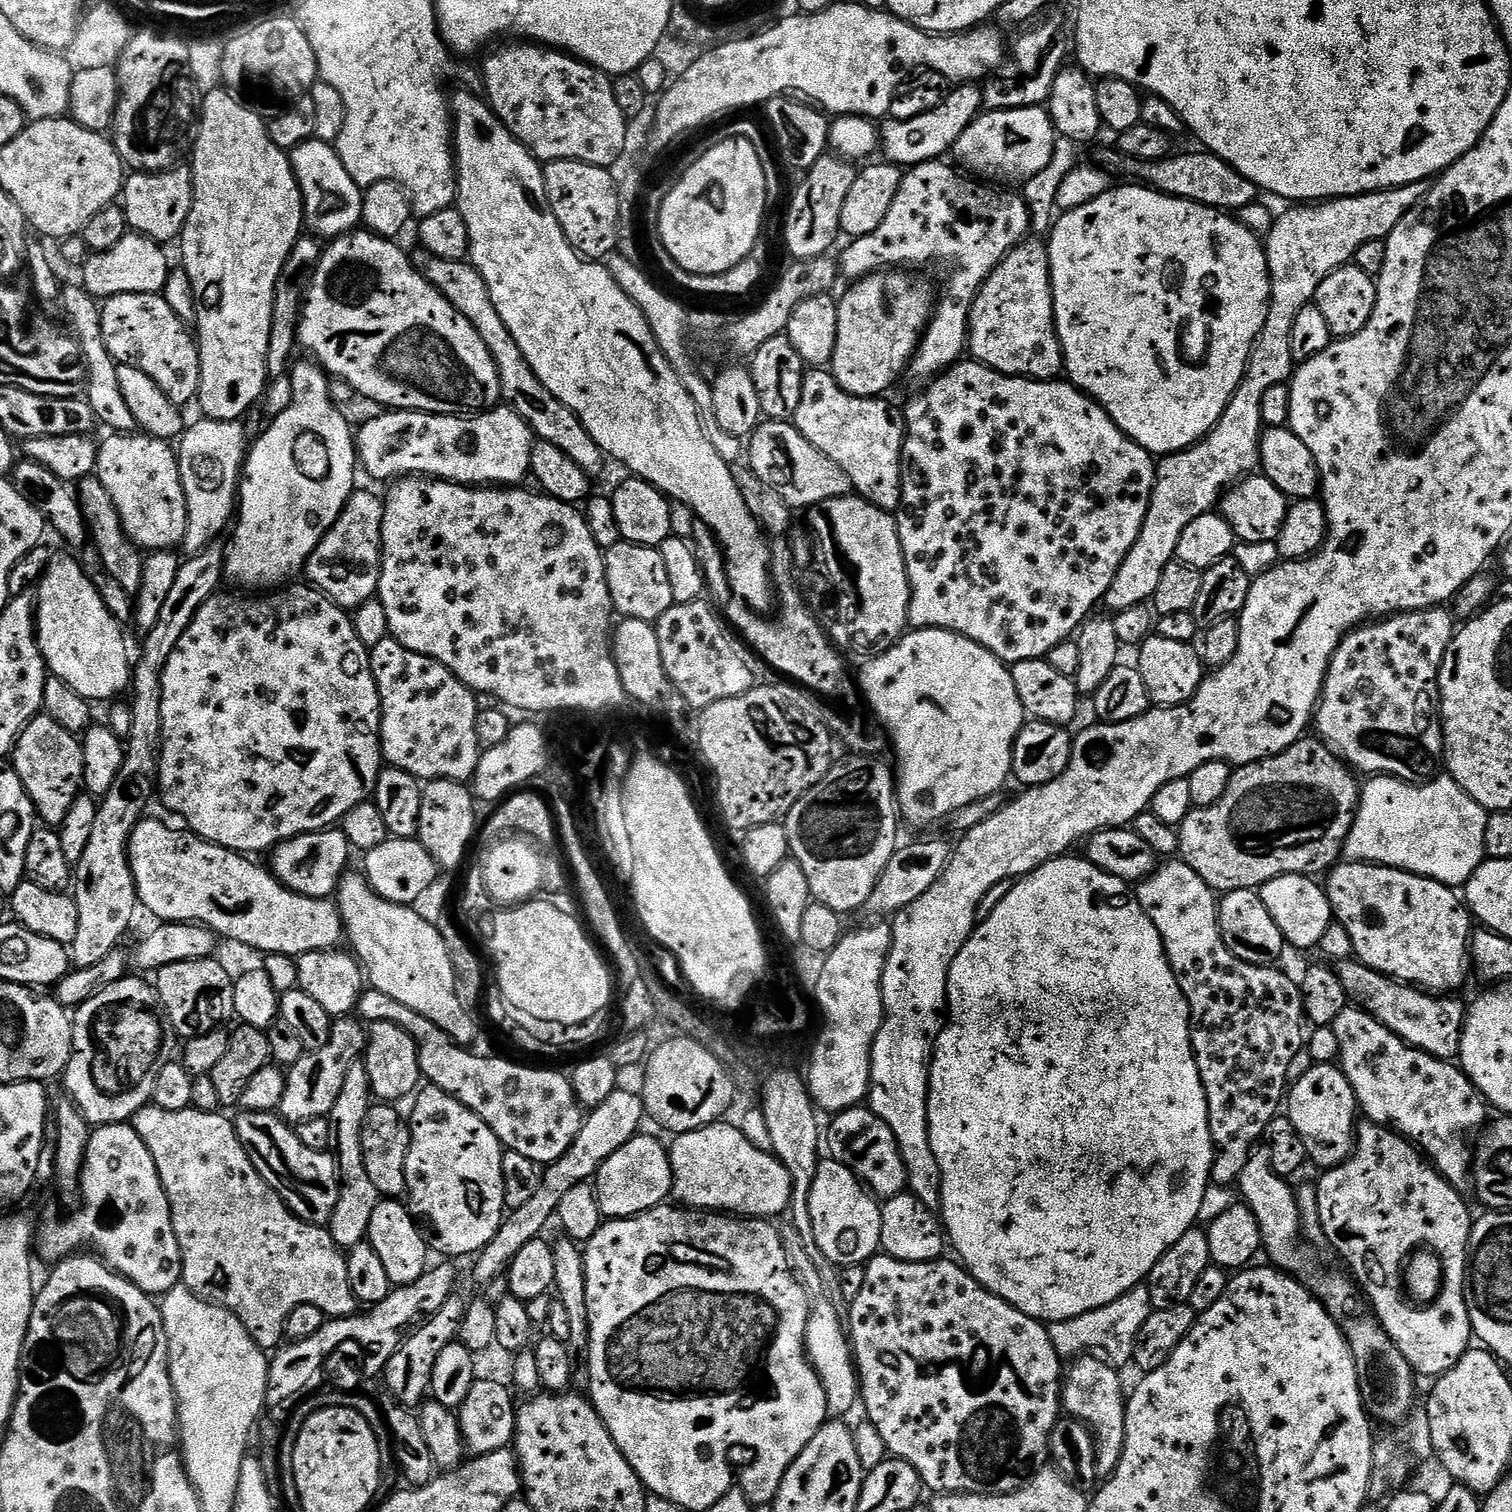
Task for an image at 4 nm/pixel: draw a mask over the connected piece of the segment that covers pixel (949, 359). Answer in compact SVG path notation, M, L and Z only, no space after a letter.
M929 160L927 164L918 164L909 167L907 171L901 175L900 185L898 186L898 194L894 194L894 202L890 205L890 211L886 213L886 219L882 221L882 226L878 226L878 230L874 230L874 234L866 234L865 236L857 236L851 241L852 244L845 250L841 256L838 256L838 268L841 273L844 272L849 276L849 281L855 282L863 280L864 277L873 275L881 270L892 270L897 266L912 266L908 264L928 264L931 260L936 260L938 267L944 271L944 297L937 299L934 304L934 311L931 320L928 322L927 329L920 341L920 346L916 350L916 355L912 357L910 365L910 376L916 380L931 381L933 378L951 368L965 355L968 347L968 319L970 318L970 310L974 298L978 294L978 290L986 282L986 278L994 271L1002 262L1002 258L1006 258L1006 254L1010 254L1010 250L1014 250L1029 235L1032 227L1031 214L1028 212L1027 203L1023 195L1016 190L1005 190L1000 186L993 186L990 183L983 183L971 175L965 174L963 171L955 170L950 165L944 164L940 160Z

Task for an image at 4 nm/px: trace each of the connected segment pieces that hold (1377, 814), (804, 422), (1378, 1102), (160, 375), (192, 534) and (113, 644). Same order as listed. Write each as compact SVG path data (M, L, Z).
M1447 774L1422 784L1410 784L1396 776L1373 775L1363 781L1360 789L1360 805L1356 808L1350 834L1344 839L1343 855L1352 862L1400 868L1415 876L1424 876L1427 880L1447 884L1449 888L1456 890L1459 889L1459 884L1460 887L1467 885L1478 866L1486 859L1484 843L1489 815L1488 809L1470 798L1470 794L1459 788L1455 780Z
M812 368L805 371L804 381L802 382L802 398L798 402L798 410L794 417L796 428L802 434L802 438L806 438L806 442L810 442L810 446L818 446L818 450L822 450L822 454L826 454L826 458L830 458L830 462L834 462L846 474L846 478L850 478L855 495L861 496L863 500L869 500L874 506L878 506L882 511L889 514L895 513L900 507L900 499L902 498L902 474L904 473L904 437L906 435L906 425L901 409L898 407L891 408L887 404L887 399L855 396L846 390L842 390L842 386L836 379L832 377L831 371L824 368Z
M1355 1006L1344 1008L1330 1027L1336 1032L1340 1047L1339 1067L1354 1090L1359 1111L1363 1115L1365 1112L1368 1115L1365 1117L1371 1123L1391 1128L1393 1132L1399 1132L1405 1140L1415 1144L1432 1167L1454 1188L1467 1189L1467 1184L1469 1187L1473 1183L1473 1153L1470 1151L1470 1140L1468 1144L1467 1138L1460 1132L1472 1132L1475 1128L1483 1129L1490 1120L1490 1115L1488 1116L1490 1105L1484 1099L1484 1095L1474 1087L1470 1077L1455 1063L1439 1060L1420 1048L1407 1044L1403 1038L1393 1034L1386 1026L1382 1026L1382 1022L1375 1020L1363 1008Z
M143 292L142 294L118 294L107 297L100 309L102 314L102 338L106 342L106 350L117 365L129 364L134 370L142 370L170 398L170 402L181 406L195 401L200 394L200 383L202 382L202 366L200 365L200 349L198 340L190 331L189 325L181 322L178 314L170 310L170 302L164 300L163 295L154 292Z
M200 418L197 424L189 423L179 439L180 477L186 494L186 534L182 548L188 554L202 552L217 543L237 511L238 489L248 449L243 424L241 419Z
M56 556L44 568L40 589L34 592L36 641L51 675L62 678L89 702L112 702L123 697L120 695L127 693L133 683L124 628L107 608L99 587L94 582L92 585L85 565L77 557L76 560Z

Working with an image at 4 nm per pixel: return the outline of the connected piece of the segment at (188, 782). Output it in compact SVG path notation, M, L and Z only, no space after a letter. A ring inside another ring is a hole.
M293 583L291 586L285 587L283 590L273 591L271 594L256 594L251 600L251 595L236 594L240 596L222 596L215 594L197 610L195 618L190 622L189 628L182 638L178 639L177 648L170 654L169 661L164 666L164 672L161 674L161 744L159 750L159 775L158 775L158 800L165 804L172 812L177 812L182 819L185 820L187 827L196 835L201 836L203 840L208 840L212 844L217 844L223 848L229 848L231 852L239 852L241 854L256 854L252 852L271 853L282 842L286 842L295 836L302 834L310 834L311 832L323 832L326 828L339 825L343 821L344 816L350 810L354 810L354 806L358 806L364 800L372 800L376 791L376 783L382 771L382 753L380 751L380 695L378 694L378 686L374 682L374 674L372 673L372 658L370 649L364 645L362 638L358 638L358 634L352 625L352 617L345 609L339 608L329 596L319 592L317 588L309 586L307 583Z

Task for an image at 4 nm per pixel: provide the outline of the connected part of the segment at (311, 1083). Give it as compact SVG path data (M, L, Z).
M333 1019L330 1038L326 1038L326 1046L313 1052L305 1052L297 1064L287 1069L286 1094L282 1094L279 1115L293 1126L310 1122L314 1118L329 1117L338 1094L345 1085L346 1074L349 1073L351 1064L363 1057L365 1047L366 1028L359 1019Z

